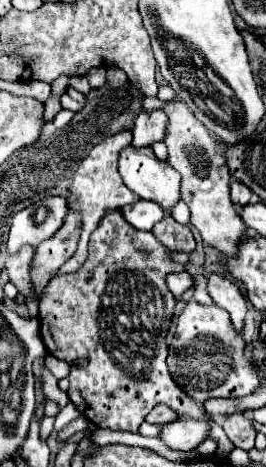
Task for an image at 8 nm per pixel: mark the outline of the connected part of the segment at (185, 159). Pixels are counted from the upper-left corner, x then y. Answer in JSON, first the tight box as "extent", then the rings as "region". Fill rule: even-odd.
{"extent":[161,102,245,254],"region":[[[167,102],[161,108],[167,114],[167,130],[165,130],[165,146],[169,150],[169,166],[173,166],[181,174],[181,198],[191,210],[191,224],[199,230],[203,242],[217,248],[221,254],[237,254],[237,242],[245,238],[245,224],[239,218],[239,212],[233,208],[229,200],[229,184],[231,174],[227,168],[227,160],[219,150],[217,138],[193,118],[193,112],[185,106],[185,102]]]}

